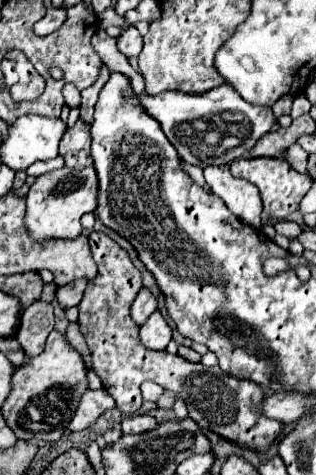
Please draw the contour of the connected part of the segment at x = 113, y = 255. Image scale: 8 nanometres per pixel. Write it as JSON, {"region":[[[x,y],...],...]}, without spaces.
{"region":[[[94,231],[88,239],[94,261],[98,263],[98,275],[86,285],[84,297],[78,305],[78,325],[92,351],[94,371],[102,379],[102,385],[106,385],[106,391],[114,397],[116,407],[124,415],[136,413],[136,409],[142,405],[140,385],[150,379],[164,389],[178,393],[178,397],[188,405],[190,419],[196,421],[202,429],[210,429],[238,447],[266,453],[282,433],[284,425],[280,421],[268,419],[262,413],[264,389],[252,381],[242,381],[220,371],[212,371],[202,363],[182,361],[182,357],[170,355],[166,351],[150,353],[148,349],[142,349],[142,345],[138,345],[138,325],[130,321],[130,305],[142,287],[140,273],[132,265],[126,251],[108,235]]]}

